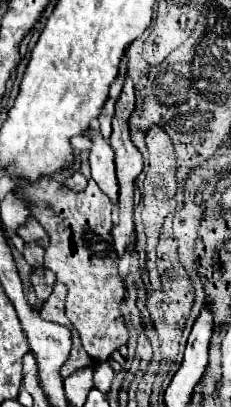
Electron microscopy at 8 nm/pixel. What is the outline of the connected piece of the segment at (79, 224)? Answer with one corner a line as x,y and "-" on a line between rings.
42,177
34,185
20,183
16,193
36,203
34,215
50,235
44,267
52,269
58,281
68,287
66,317
74,329
78,329
88,355
98,363
108,361
116,349
128,343
128,329
120,311
120,303
126,295
126,283
118,275
118,255
116,249
112,249
114,225
110,219
112,205
108,203
108,197
92,179
84,191
76,193
50,177

